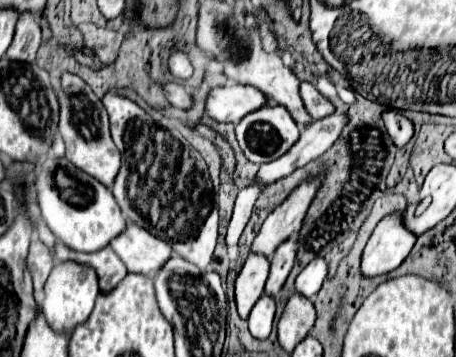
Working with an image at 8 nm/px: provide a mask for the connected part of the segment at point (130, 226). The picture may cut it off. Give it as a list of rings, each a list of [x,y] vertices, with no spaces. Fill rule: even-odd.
[[[127,223],[123,235],[113,239],[109,245],[129,271],[143,273],[147,277],[155,277],[171,253],[169,243],[153,237],[149,231],[137,227],[135,223]]]

